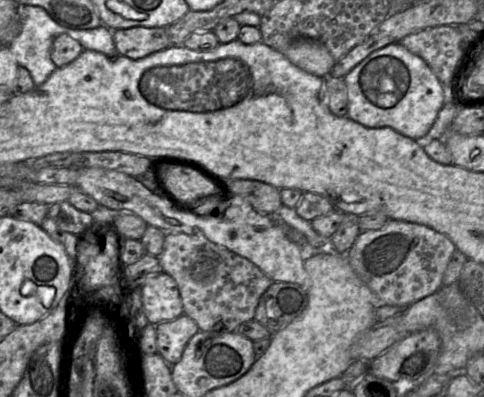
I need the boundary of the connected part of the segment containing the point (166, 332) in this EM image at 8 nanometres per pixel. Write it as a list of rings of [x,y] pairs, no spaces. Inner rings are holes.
[[[185,314],[157,324],[157,353],[169,365],[174,365],[181,359],[187,343],[198,331],[195,321]]]

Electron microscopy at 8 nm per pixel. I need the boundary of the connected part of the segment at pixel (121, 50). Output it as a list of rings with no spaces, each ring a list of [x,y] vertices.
[[[131,27],[112,31],[118,54],[130,59],[140,59],[170,46],[164,27]]]

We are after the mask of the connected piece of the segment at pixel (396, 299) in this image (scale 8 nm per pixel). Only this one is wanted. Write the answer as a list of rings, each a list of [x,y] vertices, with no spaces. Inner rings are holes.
[[[390,219],[382,229],[362,231],[346,256],[356,274],[375,294],[378,303],[408,307],[434,294],[442,286],[444,273],[456,250],[446,235],[426,225]]]

